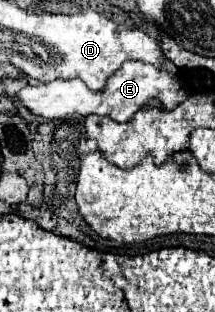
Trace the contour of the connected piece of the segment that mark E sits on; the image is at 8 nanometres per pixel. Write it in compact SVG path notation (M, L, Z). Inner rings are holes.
M129 60L119 68L109 80L103 92L93 92L89 90L81 80L69 80L69 82L49 82L49 84L39 84L39 86L25 86L17 92L17 100L35 116L43 116L49 120L55 118L67 118L71 114L99 114L99 116L109 116L117 122L129 122L137 110L141 110L151 98L161 100L165 110L173 110L177 104L187 100L187 92L183 90L179 82L179 68L165 60L163 68L155 68L145 62L135 62Z

